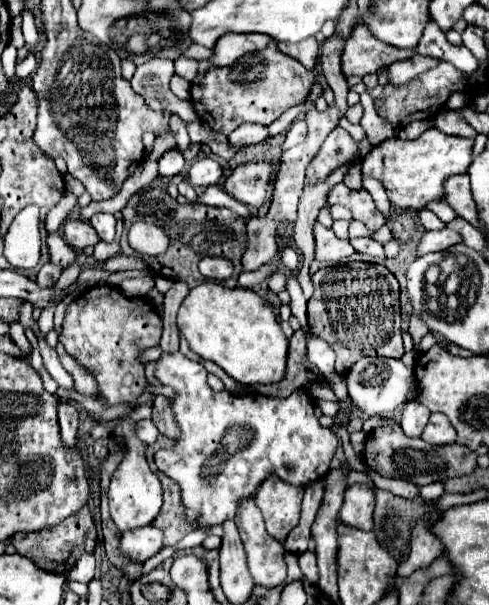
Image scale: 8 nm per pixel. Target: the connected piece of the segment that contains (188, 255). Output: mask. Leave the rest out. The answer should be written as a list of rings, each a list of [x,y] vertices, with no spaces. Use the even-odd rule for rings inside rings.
[[[158,186],[144,188],[136,192],[128,204],[122,210],[124,214],[124,230],[128,232],[130,224],[136,220],[154,220],[154,224],[166,228],[170,234],[172,242],[170,248],[160,254],[160,256],[142,256],[142,260],[148,264],[154,274],[168,278],[172,282],[184,282],[192,290],[196,284],[202,284],[206,278],[198,272],[198,262],[206,256],[222,256],[228,258],[234,264],[234,274],[232,278],[238,278],[238,272],[242,272],[240,266],[240,256],[244,252],[246,244],[246,230],[244,230],[244,220],[228,210],[228,208],[214,208],[214,206],[204,206],[204,204],[178,204],[166,190]]]

